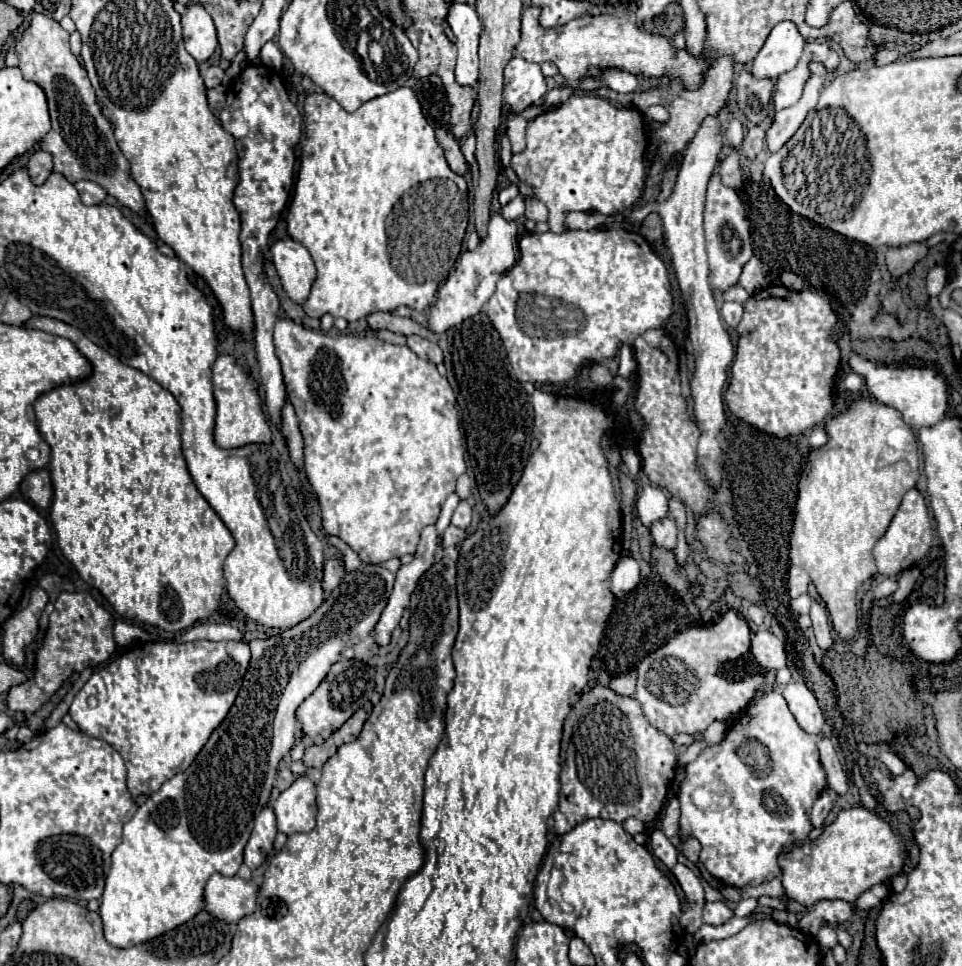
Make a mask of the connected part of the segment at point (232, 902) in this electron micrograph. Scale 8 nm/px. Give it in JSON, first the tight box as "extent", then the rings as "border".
{"extent":[206,873,258,923],"border":[[[214,873],[206,883],[206,911],[214,917],[222,917],[230,923],[238,923],[242,917],[254,913],[258,885],[240,877],[224,877]]]}

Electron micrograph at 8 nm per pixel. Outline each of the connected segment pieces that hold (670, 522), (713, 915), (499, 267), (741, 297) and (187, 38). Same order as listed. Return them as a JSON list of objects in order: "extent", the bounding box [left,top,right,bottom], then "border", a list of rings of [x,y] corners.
[{"extent":[652,519,676,549],"border":[[[662,519],[652,525],[652,537],[654,545],[664,547],[664,549],[674,549],[676,547],[676,523],[674,519]]]},{"extent":[702,901,734,925],"border":[[[722,901],[706,903],[702,909],[702,921],[706,925],[724,925],[732,915],[734,915],[732,909],[728,909],[726,903],[722,903]]]},{"extent":[428,213,518,333],"border":[[[492,213],[486,239],[480,241],[480,245],[476,249],[462,253],[456,269],[440,285],[438,299],[430,307],[430,313],[428,313],[428,329],[432,333],[444,333],[444,331],[460,325],[468,317],[476,315],[484,307],[484,303],[494,295],[496,283],[502,273],[508,271],[514,265],[514,261],[518,261],[516,235],[518,235],[516,221],[506,221],[500,213]]]},{"extent":[723,285,750,305],"border":[[[740,285],[730,287],[723,294],[724,301],[739,300],[741,305],[744,305],[748,297],[750,297],[750,295]]]},{"extent":[182,5,218,63],"border":[[[188,5],[186,13],[182,15],[182,27],[186,51],[198,63],[208,61],[218,47],[218,37],[214,21],[206,13],[206,9],[202,9],[202,5]]]}]

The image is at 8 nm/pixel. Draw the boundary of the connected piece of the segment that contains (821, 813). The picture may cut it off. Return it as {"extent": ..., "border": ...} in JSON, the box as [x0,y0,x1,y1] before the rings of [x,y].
{"extent":[810,787,832,827],"border":[[[824,787],[822,793],[820,793],[820,797],[816,799],[816,803],[814,803],[814,807],[812,807],[812,813],[810,813],[812,825],[814,825],[814,827],[822,827],[822,825],[824,825],[824,817],[830,813],[830,809],[832,809],[830,791],[828,791],[828,787]]]}

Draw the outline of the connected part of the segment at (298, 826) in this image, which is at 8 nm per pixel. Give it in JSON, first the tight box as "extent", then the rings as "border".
{"extent":[274,775,316,835],"border":[[[306,775],[298,777],[280,797],[274,801],[274,813],[278,817],[278,829],[286,835],[308,833],[316,827],[316,785]]]}

